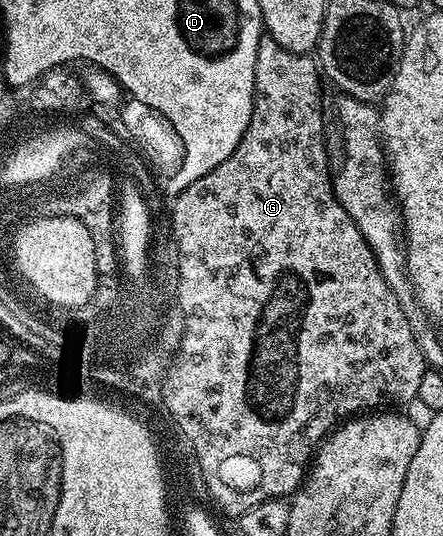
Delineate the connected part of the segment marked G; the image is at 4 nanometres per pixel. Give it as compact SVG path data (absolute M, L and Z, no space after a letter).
M269 34L263 35L256 50L252 114L236 150L232 150L232 154L220 162L220 166L181 189L174 200L174 213L170 216L174 240L178 243L176 255L182 259L182 304L185 304L190 318L182 357L178 360L177 368L174 368L173 376L170 376L166 396L182 428L192 434L194 444L197 444L201 456L198 462L201 483L210 491L211 498L234 518L259 508L266 500L293 497L308 471L316 449L339 421L363 410L398 406L394 404L407 405L417 397L421 379L427 370L420 346L408 326L408 318L404 318L404 310L396 294L392 294L388 282L384 282L364 234L360 234L356 222L348 218L344 206L340 206L334 197L332 160L328 155L328 120L324 115L321 83L320 68L313 55L284 50L284 46L280 46L280 42L276 42Z

